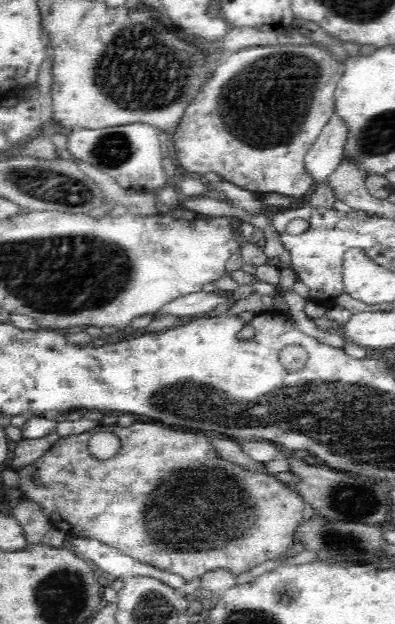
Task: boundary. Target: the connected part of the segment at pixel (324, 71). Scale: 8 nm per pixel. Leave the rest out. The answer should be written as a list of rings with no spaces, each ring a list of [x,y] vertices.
[[[266,45],[266,47],[248,47],[242,49],[234,55],[226,56],[226,59],[220,63],[216,69],[216,77],[212,83],[208,83],[208,89],[204,89],[204,97],[196,99],[196,105],[187,109],[183,117],[183,131],[179,139],[173,139],[175,143],[175,155],[179,159],[180,168],[185,171],[204,173],[213,171],[220,176],[223,181],[233,183],[233,185],[242,187],[252,192],[258,192],[260,195],[266,193],[280,193],[286,196],[302,198],[316,182],[316,175],[307,168],[306,156],[328,117],[335,112],[335,91],[341,77],[344,75],[345,65],[334,61],[328,52],[314,45]]]

